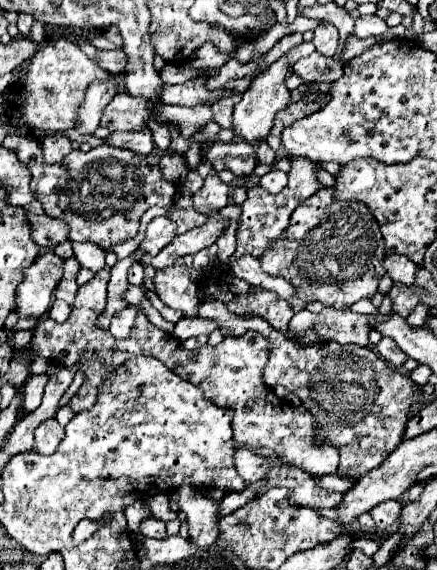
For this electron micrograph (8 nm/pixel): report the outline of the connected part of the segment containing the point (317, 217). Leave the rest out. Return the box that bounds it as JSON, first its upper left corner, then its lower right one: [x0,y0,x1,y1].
[227,188,385,346]

